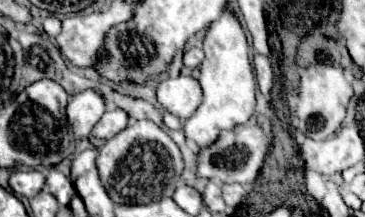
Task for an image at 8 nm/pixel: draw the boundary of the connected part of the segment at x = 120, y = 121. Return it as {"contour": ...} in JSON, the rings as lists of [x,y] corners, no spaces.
{"contour":[[[110,109],[102,115],[102,119],[92,129],[92,139],[100,143],[100,139],[112,139],[118,131],[128,125],[128,115],[122,109]]]}

